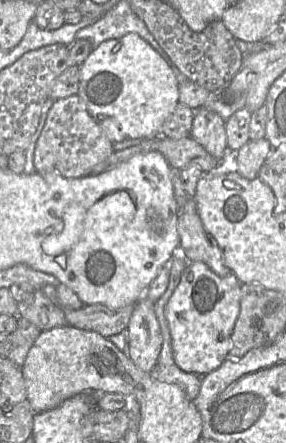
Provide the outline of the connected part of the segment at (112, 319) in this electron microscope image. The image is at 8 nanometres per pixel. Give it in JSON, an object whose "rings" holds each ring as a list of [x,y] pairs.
{"rings":[[[84,304],[80,309],[63,309],[63,312],[70,325],[95,331],[108,338],[127,328],[133,309],[134,304],[120,308]]]}

